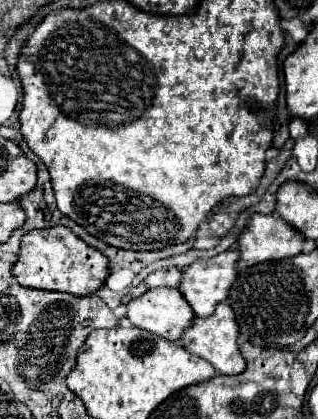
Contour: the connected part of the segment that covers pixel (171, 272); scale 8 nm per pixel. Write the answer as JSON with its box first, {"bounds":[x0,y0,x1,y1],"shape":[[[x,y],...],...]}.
{"bounds":[145,267,183,289],"shape":[[[179,267],[159,269],[159,271],[153,271],[145,279],[145,285],[147,285],[147,289],[155,289],[155,287],[179,287],[181,273],[183,273],[183,269],[179,269]]]}

